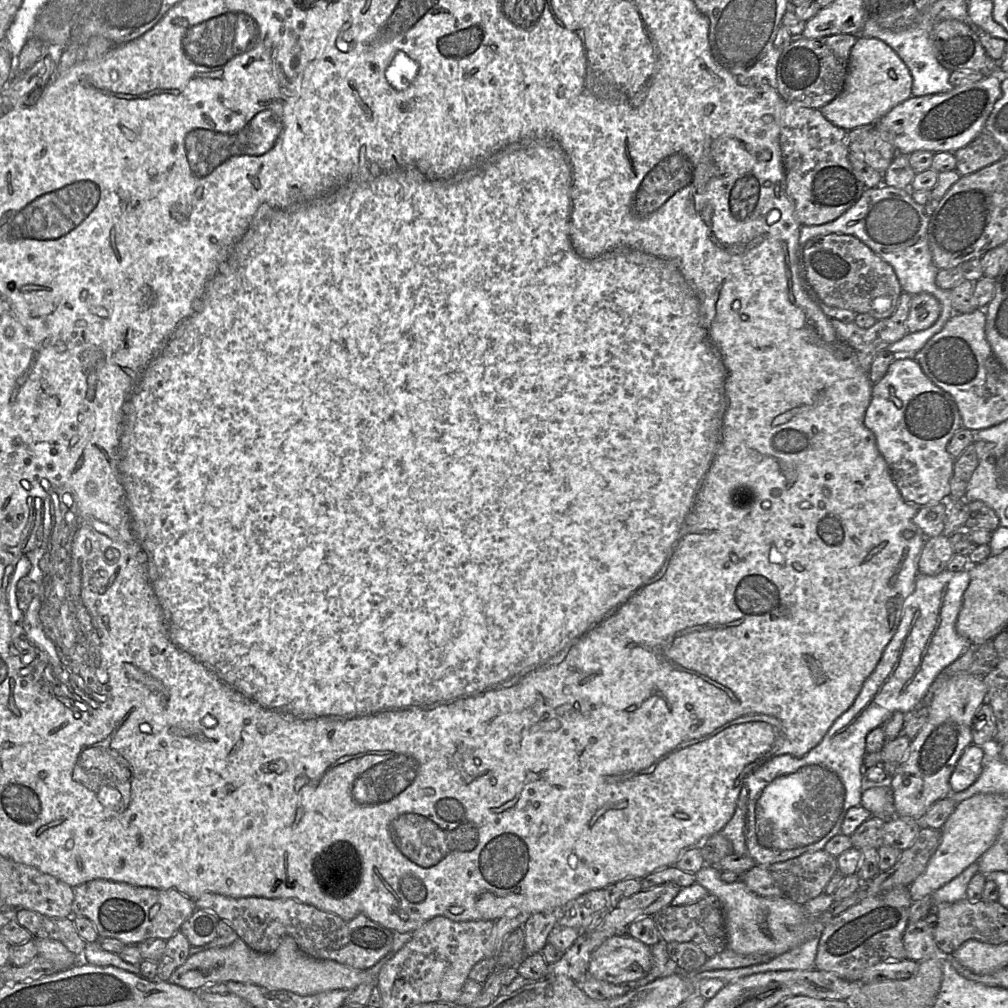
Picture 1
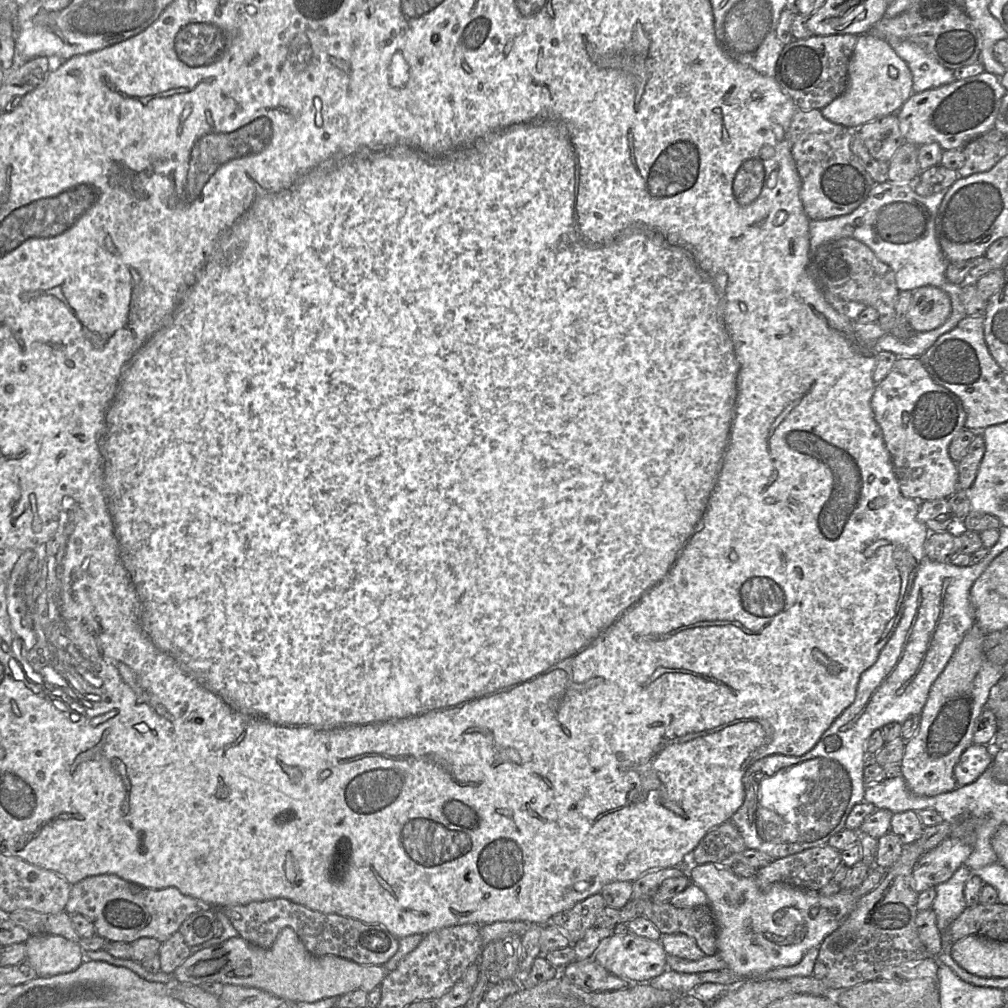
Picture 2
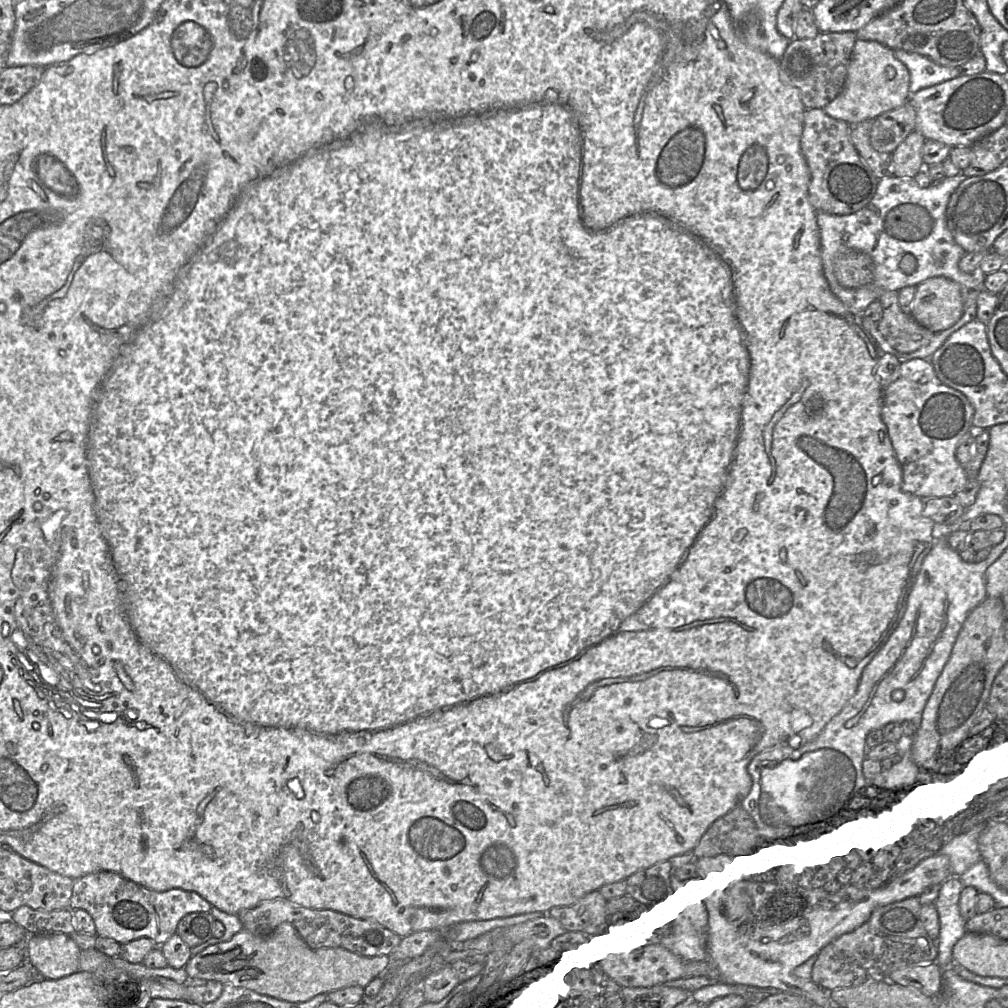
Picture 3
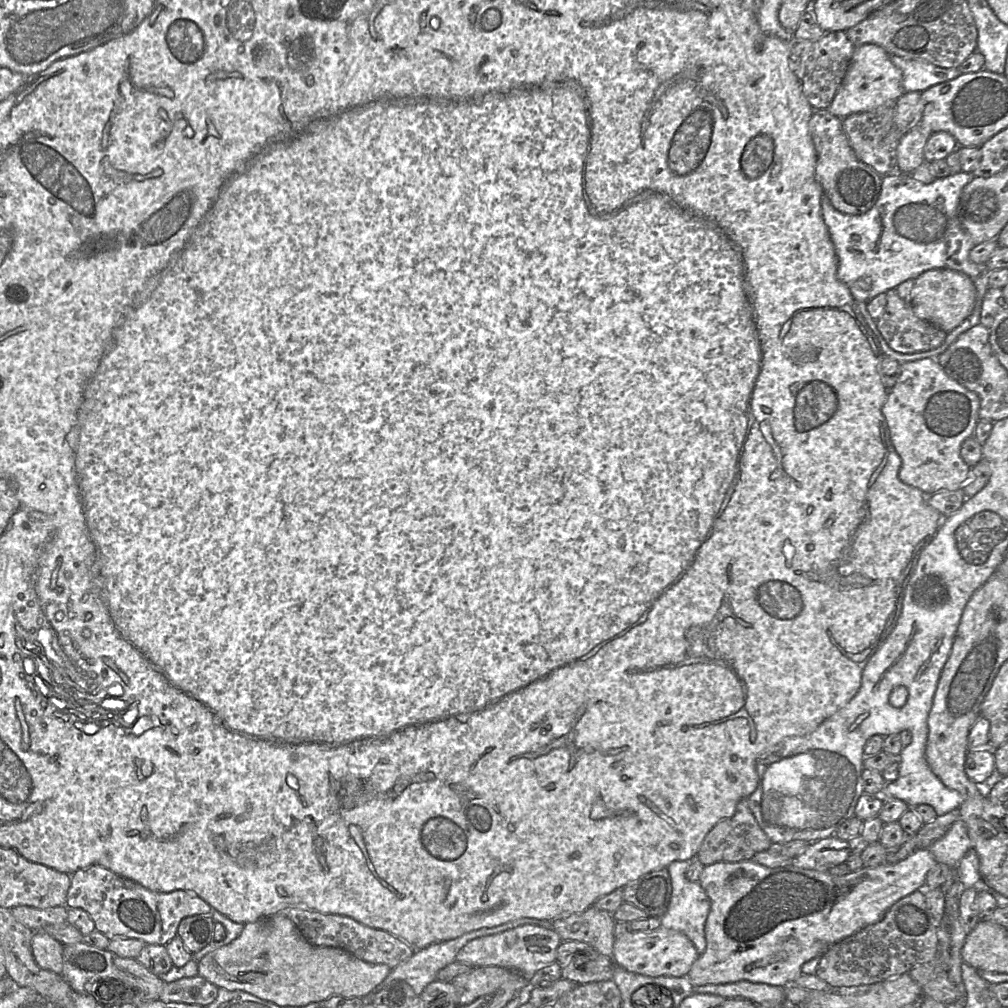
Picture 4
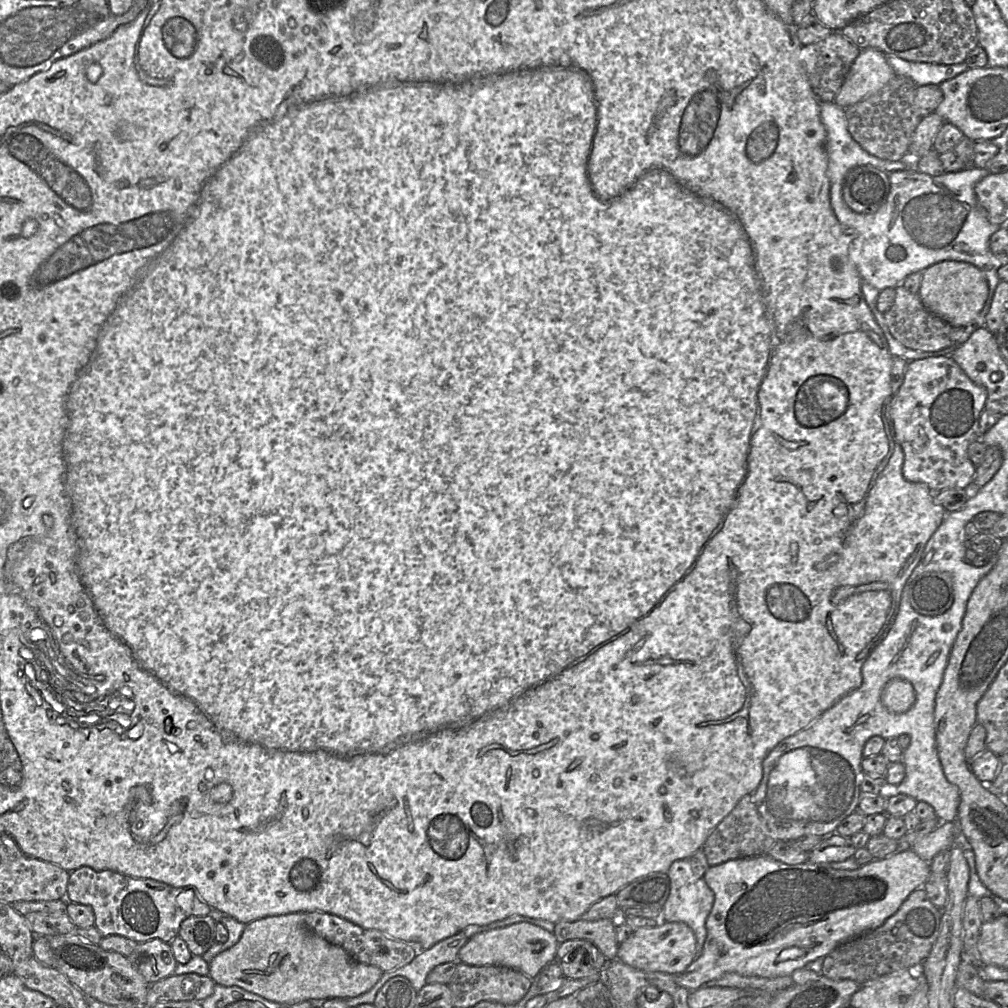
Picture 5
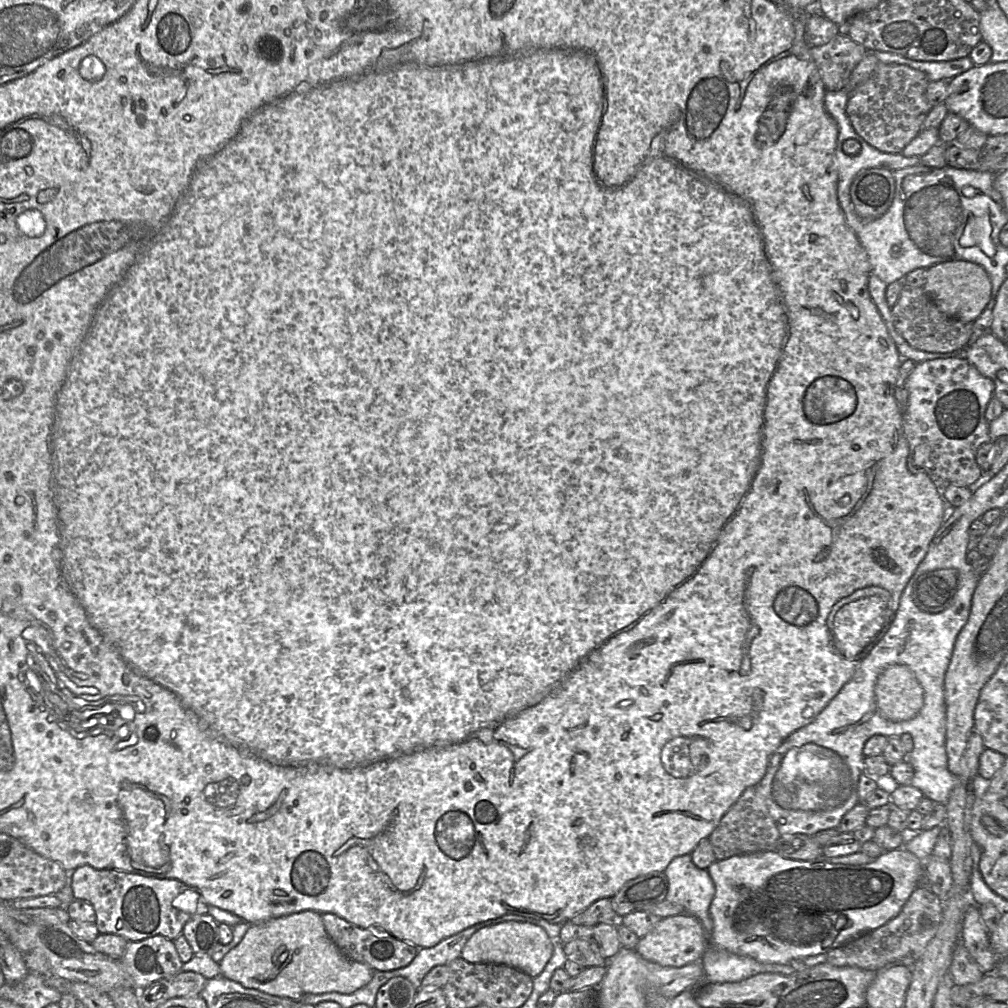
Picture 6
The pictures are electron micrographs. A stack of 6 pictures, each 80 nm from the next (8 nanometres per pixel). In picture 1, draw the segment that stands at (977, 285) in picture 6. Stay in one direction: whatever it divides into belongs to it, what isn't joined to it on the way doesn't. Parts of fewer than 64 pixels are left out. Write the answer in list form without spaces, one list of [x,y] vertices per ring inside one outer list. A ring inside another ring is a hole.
[[[929,293],[912,296],[909,313],[906,319],[908,333],[914,333],[931,327],[941,313],[939,300]]]

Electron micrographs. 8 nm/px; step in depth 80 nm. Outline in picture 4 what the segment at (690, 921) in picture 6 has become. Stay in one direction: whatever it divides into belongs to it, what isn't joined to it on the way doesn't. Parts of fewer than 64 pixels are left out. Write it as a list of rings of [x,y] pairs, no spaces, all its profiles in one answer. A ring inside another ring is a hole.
[[[663,926],[653,931],[629,932],[616,938],[612,955],[616,966],[649,977],[686,976],[698,957],[694,944],[684,933]]]

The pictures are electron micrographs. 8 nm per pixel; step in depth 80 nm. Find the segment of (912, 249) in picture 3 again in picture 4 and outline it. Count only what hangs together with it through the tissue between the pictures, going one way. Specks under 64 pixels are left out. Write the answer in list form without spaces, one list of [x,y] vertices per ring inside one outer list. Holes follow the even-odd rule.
[[[961,171],[957,174],[935,179],[932,183],[924,184],[915,180],[912,174],[890,174],[882,179],[881,193],[875,205],[869,211],[860,215],[839,212],[832,206],[826,195],[823,194],[821,198],[822,217],[828,228],[838,259],[837,277],[848,286],[856,301],[867,303],[875,296],[896,288],[899,284],[908,279],[916,279],[923,272],[931,269],[950,269],[962,272],[969,276],[974,284],[976,299],[972,312],[961,324],[947,333],[944,342],[939,347],[932,350],[910,354],[903,354],[893,350],[879,331],[876,321],[871,318],[869,313],[864,314],[864,321],[877,337],[884,355],[896,359],[901,364],[923,358],[937,357],[943,353],[960,334],[980,323],[983,297],[989,289],[988,280],[991,271],[987,268],[985,263],[977,264],[970,260],[970,251],[976,245],[969,232],[962,225],[958,215],[961,192],[974,178],[975,176],[972,173]]]

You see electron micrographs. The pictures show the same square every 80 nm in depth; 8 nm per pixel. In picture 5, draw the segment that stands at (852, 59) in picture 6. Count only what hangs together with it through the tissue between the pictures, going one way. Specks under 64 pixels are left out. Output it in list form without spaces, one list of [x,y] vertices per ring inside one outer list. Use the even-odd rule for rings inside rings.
[[[832,32],[819,42],[803,45],[800,59],[812,90],[821,103],[834,101],[860,51],[861,49],[841,34],[841,32]]]

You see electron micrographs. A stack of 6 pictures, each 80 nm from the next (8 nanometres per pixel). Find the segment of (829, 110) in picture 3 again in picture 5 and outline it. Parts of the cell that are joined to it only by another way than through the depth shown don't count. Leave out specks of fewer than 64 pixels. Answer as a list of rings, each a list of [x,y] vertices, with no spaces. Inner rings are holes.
[[[873,48],[862,49],[834,102],[845,109],[879,92],[895,75],[883,52]]]

